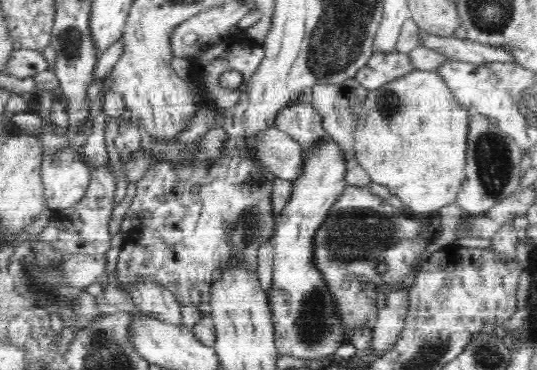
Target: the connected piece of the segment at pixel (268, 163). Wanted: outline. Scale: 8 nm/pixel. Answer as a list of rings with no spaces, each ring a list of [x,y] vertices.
[[[276,127],[265,129],[248,149],[254,149],[253,158],[259,166],[267,168],[276,178],[289,180],[299,179],[303,171],[305,152],[293,137]]]

